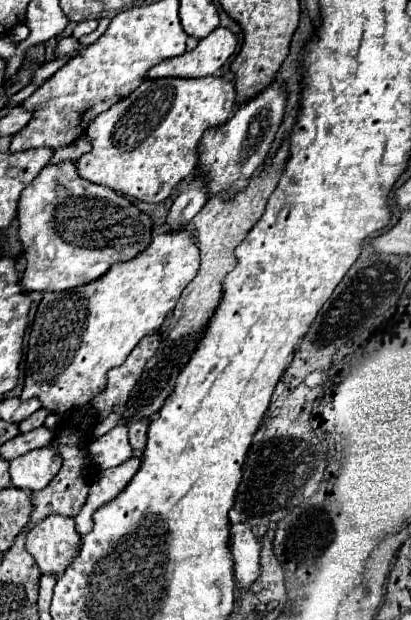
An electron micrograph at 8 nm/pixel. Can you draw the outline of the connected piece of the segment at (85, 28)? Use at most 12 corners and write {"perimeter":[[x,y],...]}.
{"perimeter":[[84,20],[74,28],[72,36],[82,38],[96,30],[98,20]]}

